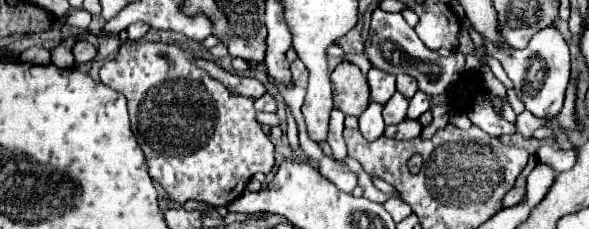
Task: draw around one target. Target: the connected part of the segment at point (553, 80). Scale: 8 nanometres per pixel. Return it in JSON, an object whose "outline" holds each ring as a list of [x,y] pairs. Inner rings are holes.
{"outline":[[[549,26],[541,32],[537,32],[529,46],[523,48],[523,50],[515,50],[515,48],[509,48],[509,50],[497,50],[491,42],[485,40],[485,46],[487,50],[491,52],[493,58],[497,58],[507,76],[513,80],[515,84],[515,92],[517,96],[521,98],[521,102],[525,104],[525,108],[535,114],[537,118],[543,118],[547,120],[547,128],[553,130],[553,138],[557,140],[559,148],[561,150],[571,150],[571,142],[565,134],[565,130],[557,124],[555,116],[561,112],[563,108],[563,98],[565,98],[565,88],[569,84],[569,48],[563,40],[563,36],[557,32],[555,26]]]}

